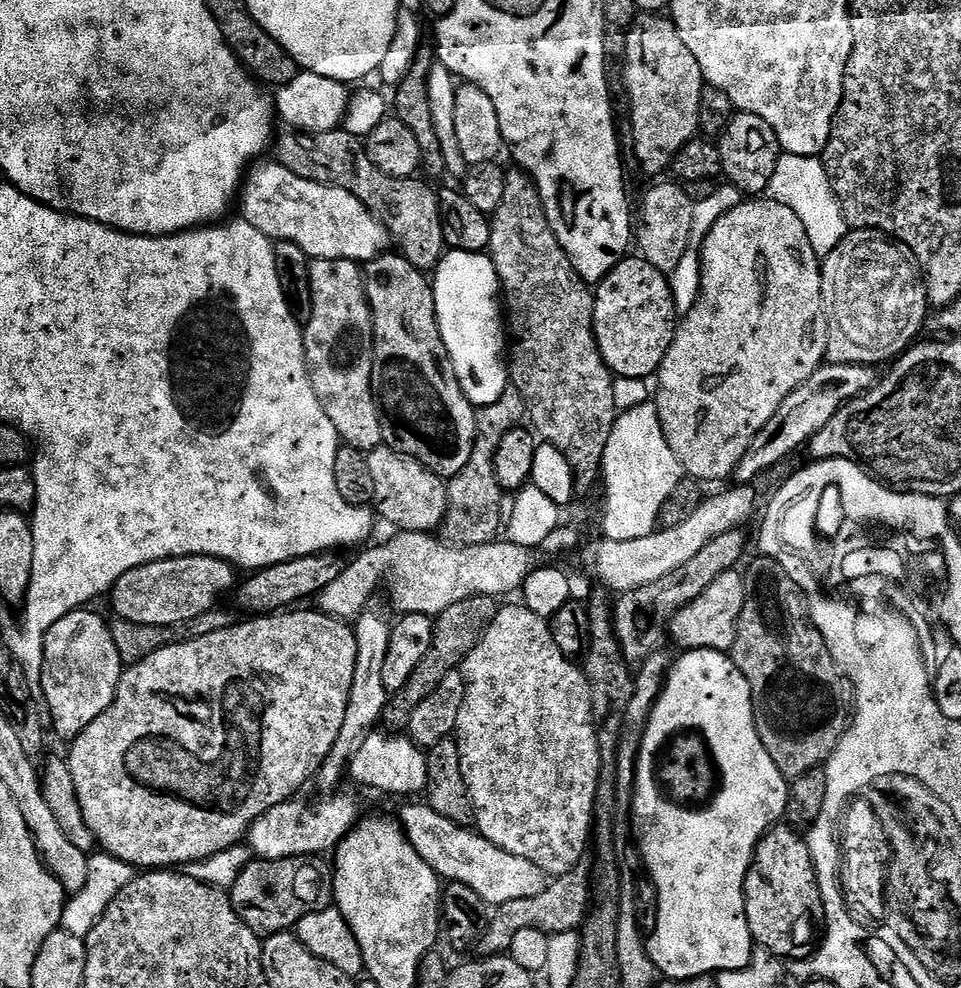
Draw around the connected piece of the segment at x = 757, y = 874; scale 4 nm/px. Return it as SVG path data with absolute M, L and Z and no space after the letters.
M784 822L769 828L756 848L756 858L752 861L752 868L744 883L746 918L750 922L753 941L759 947L772 953L773 957L788 956L789 961L812 955L824 914L824 903L816 881L816 867L808 849L807 839L801 833L799 836L796 832L799 831L795 827Z

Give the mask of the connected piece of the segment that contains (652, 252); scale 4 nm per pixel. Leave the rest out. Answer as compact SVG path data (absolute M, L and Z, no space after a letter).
M683 183L656 184L644 196L644 205L638 208L638 244L645 260L651 262L665 274L683 262L683 256L693 247L691 236L694 210L697 201L688 197L688 189Z

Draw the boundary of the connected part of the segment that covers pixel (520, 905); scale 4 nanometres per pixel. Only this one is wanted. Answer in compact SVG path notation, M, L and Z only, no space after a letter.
M585 858L575 864L566 874L555 877L542 894L534 894L534 898L518 898L515 902L499 905L491 913L486 934L475 946L481 957L498 956L507 953L510 942L522 930L542 930L547 936L575 932L588 919L594 904L594 864Z

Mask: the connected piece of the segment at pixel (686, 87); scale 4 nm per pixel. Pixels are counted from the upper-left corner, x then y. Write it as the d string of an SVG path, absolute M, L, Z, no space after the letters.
M640 14L629 33L624 64L624 92L628 95L628 116L632 119L632 152L640 168L648 176L668 172L676 155L701 131L700 111L706 81L698 66L698 58L690 54L676 23L664 14Z

